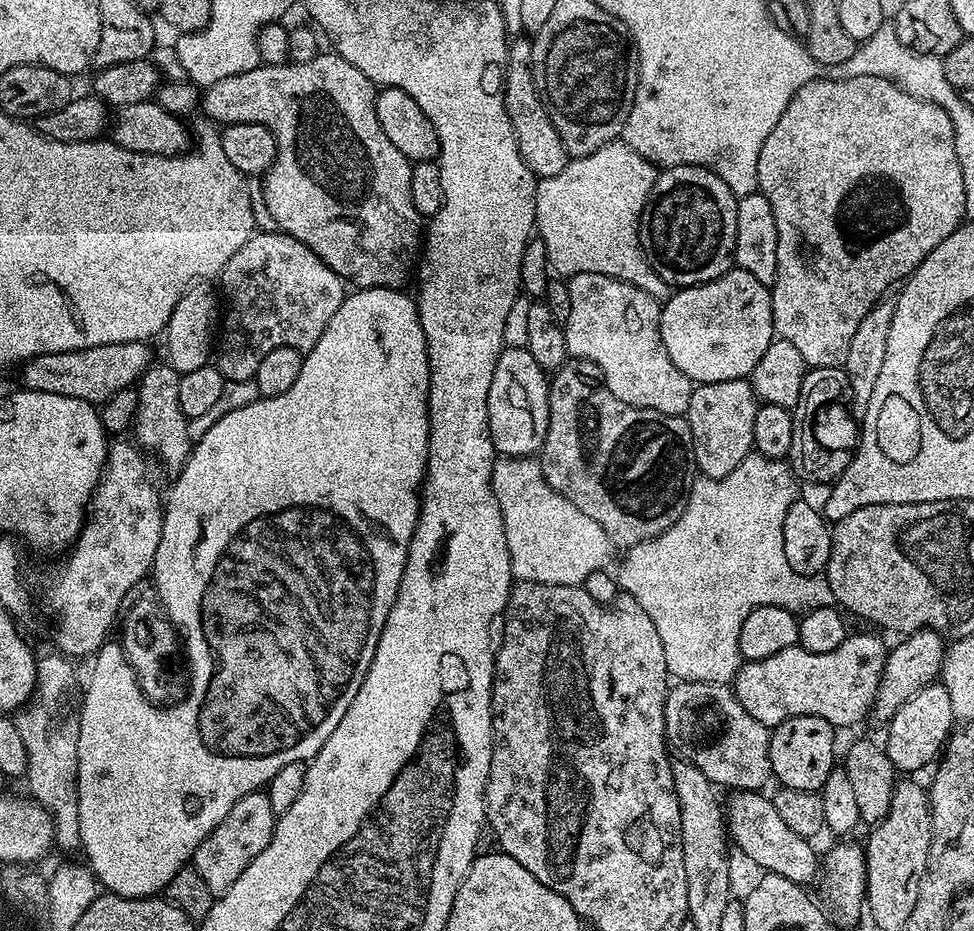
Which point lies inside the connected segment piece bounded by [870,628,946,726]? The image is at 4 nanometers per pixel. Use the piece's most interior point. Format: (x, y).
(914, 662)

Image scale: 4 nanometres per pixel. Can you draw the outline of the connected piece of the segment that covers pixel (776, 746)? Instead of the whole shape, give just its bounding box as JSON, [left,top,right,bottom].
[768,716,838,792]

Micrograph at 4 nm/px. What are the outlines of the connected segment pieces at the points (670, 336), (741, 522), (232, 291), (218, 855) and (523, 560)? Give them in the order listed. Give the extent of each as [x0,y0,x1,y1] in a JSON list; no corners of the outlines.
[[660,266,774,384],[618,454,833,684],[214,231,346,382],[190,790,278,898],[492,456,614,586]]

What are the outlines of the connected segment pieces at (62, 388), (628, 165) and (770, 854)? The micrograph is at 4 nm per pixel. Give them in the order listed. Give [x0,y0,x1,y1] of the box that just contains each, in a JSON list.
[[19,341,154,406],[535,142,670,301],[726,790,818,885]]

